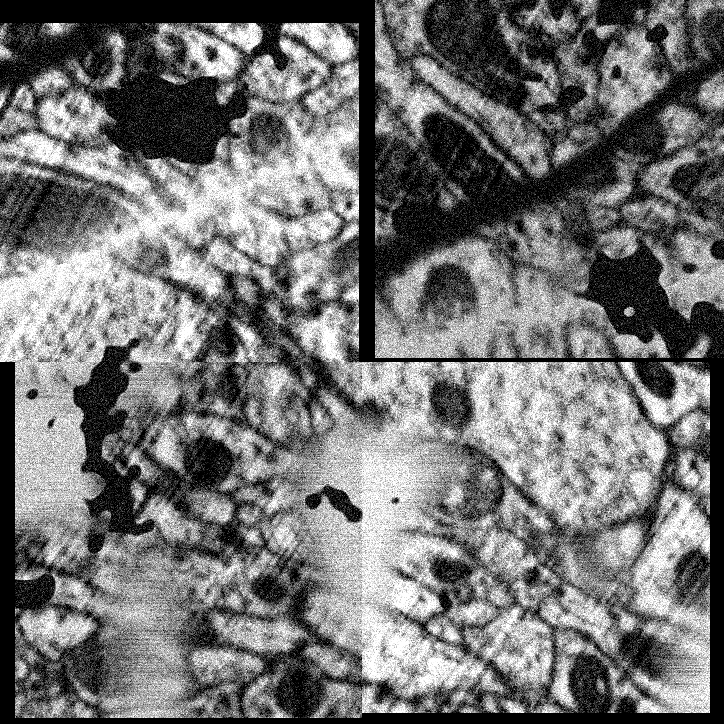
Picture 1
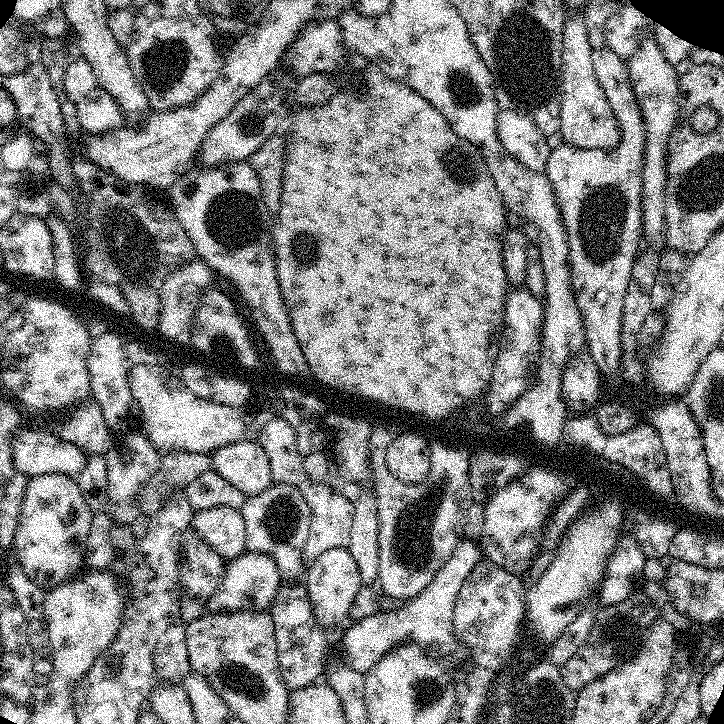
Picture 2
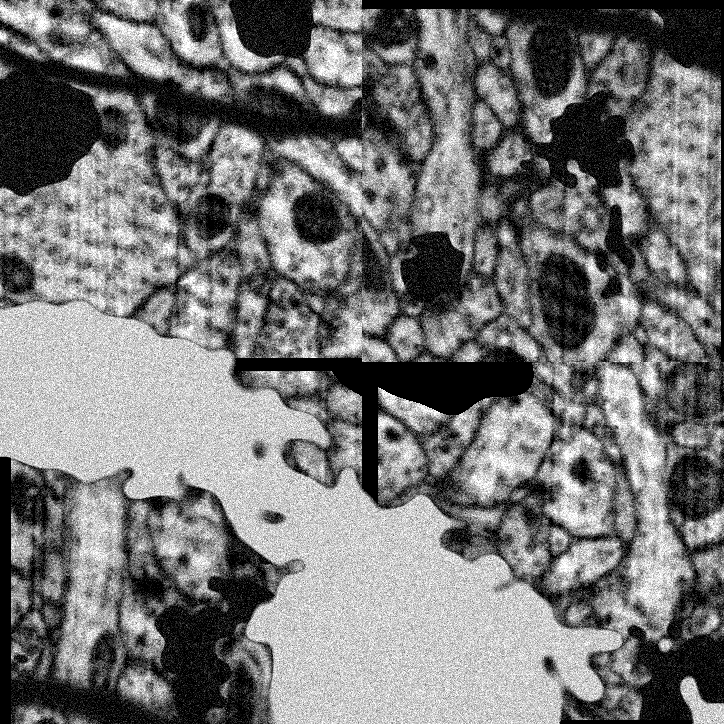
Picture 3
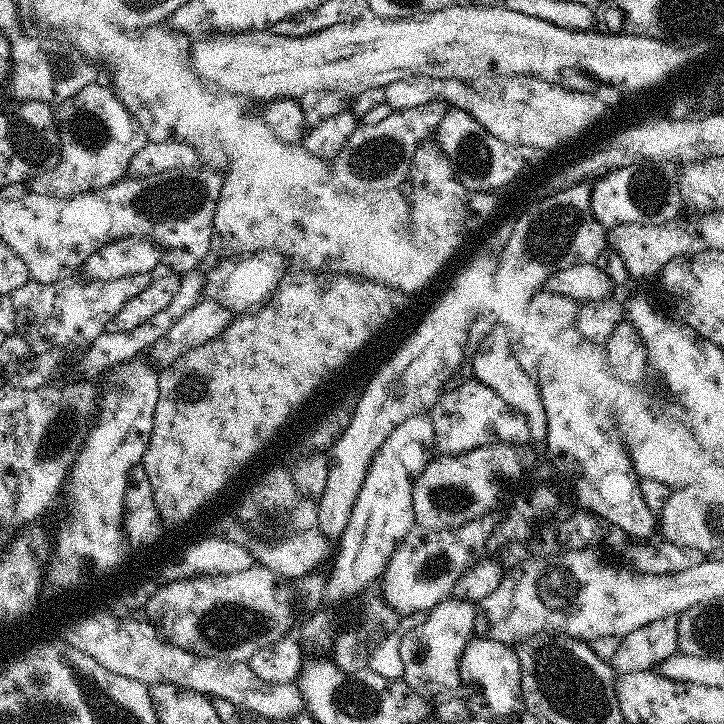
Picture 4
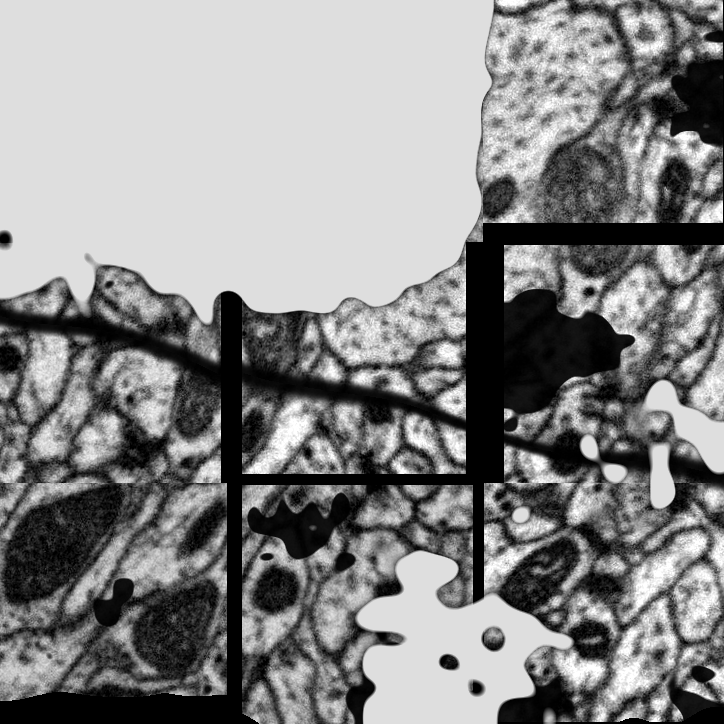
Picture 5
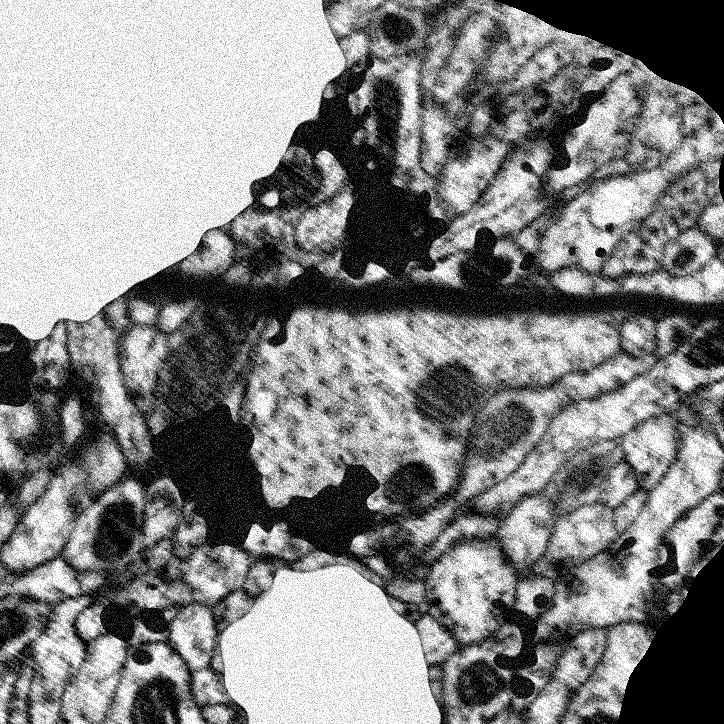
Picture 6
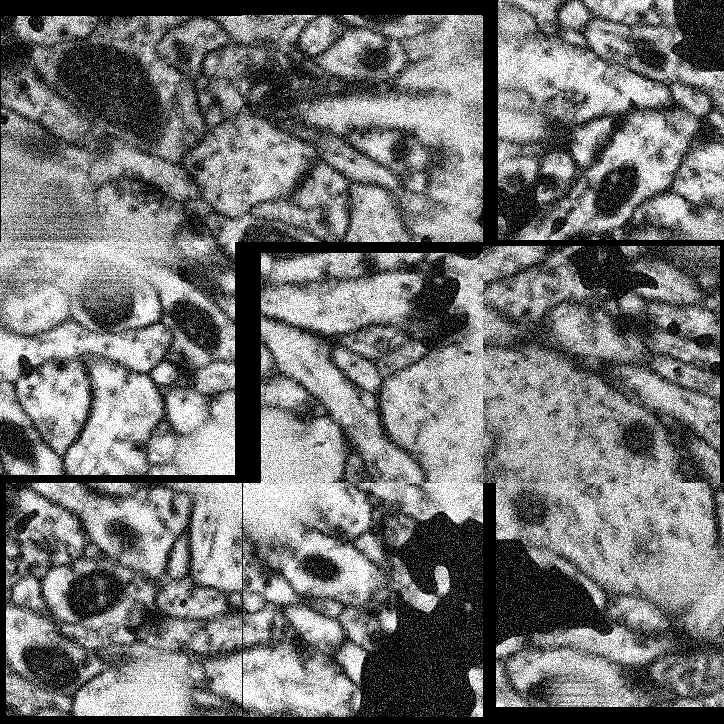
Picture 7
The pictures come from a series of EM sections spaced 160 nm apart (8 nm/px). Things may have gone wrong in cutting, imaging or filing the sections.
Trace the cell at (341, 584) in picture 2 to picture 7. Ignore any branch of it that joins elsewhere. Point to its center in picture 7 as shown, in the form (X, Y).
(104, 298)

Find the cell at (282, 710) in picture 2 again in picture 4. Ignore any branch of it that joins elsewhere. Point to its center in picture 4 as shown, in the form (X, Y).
(715, 291)

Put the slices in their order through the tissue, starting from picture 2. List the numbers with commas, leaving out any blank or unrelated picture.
2, 3, 4, 7, 5, 1, 6

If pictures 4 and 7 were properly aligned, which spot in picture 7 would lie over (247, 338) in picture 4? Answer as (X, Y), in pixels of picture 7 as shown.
(580, 377)

